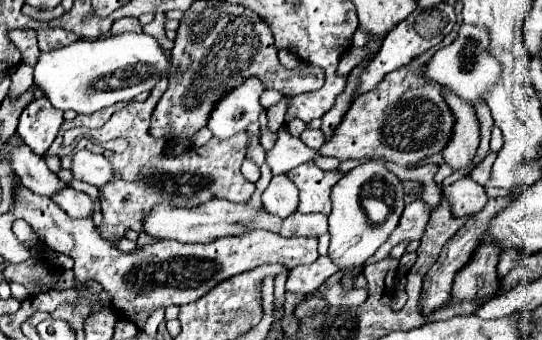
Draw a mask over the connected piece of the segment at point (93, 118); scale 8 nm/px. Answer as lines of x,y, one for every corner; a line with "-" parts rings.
119,102
117,105
111,105
111,107
105,107
105,109
101,109
101,111
97,111
97,113
91,113
91,115
77,115
73,121
69,121
69,123
65,123
61,129
67,129
67,125
69,127
75,127
75,125
83,125
83,127
101,127
105,121
109,121
109,117
117,111
117,109
121,109
124,106
124,102

